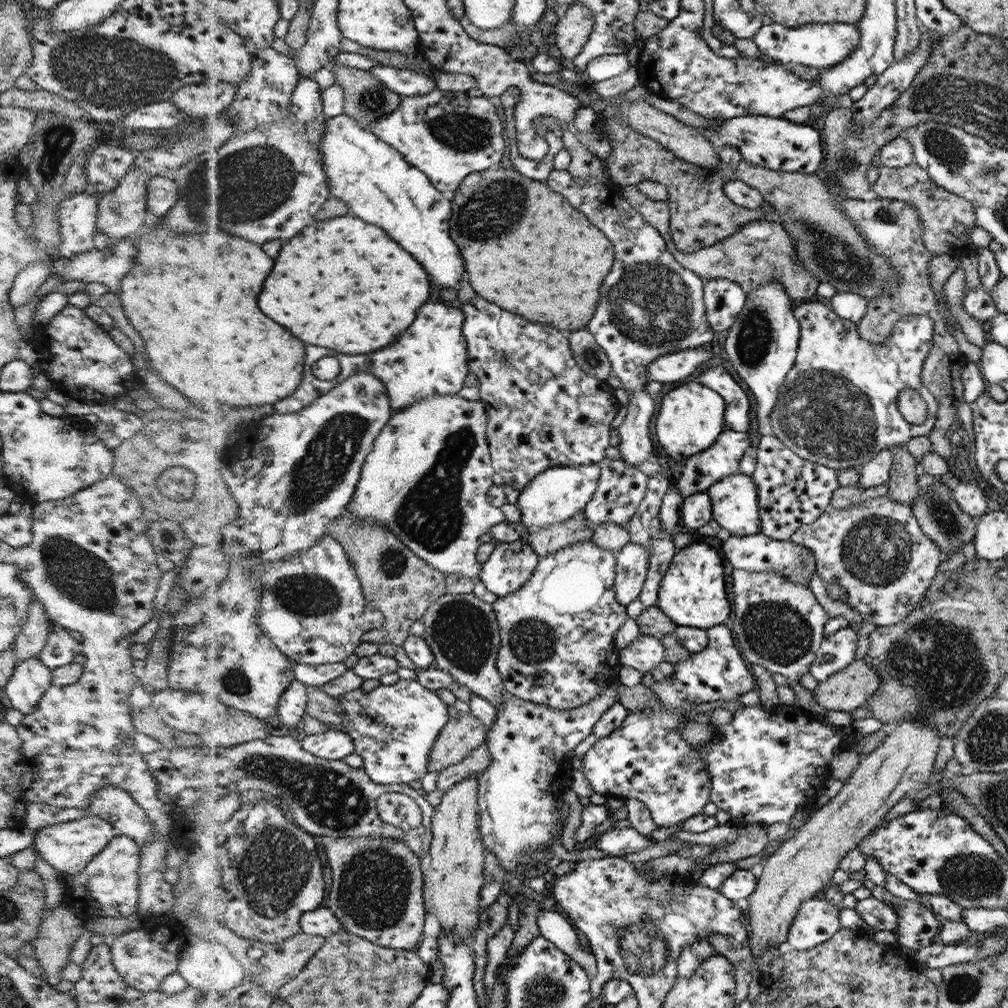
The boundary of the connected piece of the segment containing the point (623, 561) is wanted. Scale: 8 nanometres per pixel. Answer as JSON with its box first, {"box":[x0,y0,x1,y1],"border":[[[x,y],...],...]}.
{"box":[615,542,650,606],"border":[[[628,542],[622,549],[616,551],[618,558],[618,574],[615,578],[616,595],[624,606],[638,599],[644,585],[650,552],[646,548]]]}

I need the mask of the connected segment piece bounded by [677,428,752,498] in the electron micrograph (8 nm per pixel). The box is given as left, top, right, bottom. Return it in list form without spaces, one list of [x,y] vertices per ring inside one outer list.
[[[729,428],[710,449],[696,454],[686,463],[677,486],[684,498],[705,492],[710,486],[739,472],[742,454],[752,446],[750,436]]]

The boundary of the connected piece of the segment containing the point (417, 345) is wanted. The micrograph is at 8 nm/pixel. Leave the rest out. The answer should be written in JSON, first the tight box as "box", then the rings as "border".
{"box":[270,303,470,413],"border":[[[438,303],[424,306],[416,320],[416,326],[400,336],[400,342],[390,346],[388,350],[380,350],[376,354],[349,355],[336,354],[342,360],[342,374],[336,380],[320,380],[314,376],[312,368],[318,360],[326,356],[334,356],[334,350],[322,346],[308,346],[308,370],[300,388],[280,402],[276,402],[270,410],[280,413],[297,413],[326,396],[332,389],[348,381],[348,378],[363,372],[375,374],[388,385],[388,394],[392,397],[394,412],[408,407],[430,395],[456,395],[464,386],[466,374],[470,366],[467,340],[462,336],[466,317],[457,304]]]}

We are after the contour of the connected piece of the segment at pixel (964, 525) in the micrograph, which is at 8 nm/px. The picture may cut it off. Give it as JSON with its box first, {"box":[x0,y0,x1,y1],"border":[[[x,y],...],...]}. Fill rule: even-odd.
{"box":[912,479,977,557],"border":[[[939,479],[935,480],[931,486],[919,487],[916,497],[914,497],[912,510],[924,534],[932,538],[936,542],[936,546],[940,546],[940,552],[942,552],[944,557],[948,557],[954,554],[954,552],[961,552],[962,547],[960,546],[968,544],[972,540],[974,541],[976,537],[977,521],[974,521],[973,517],[966,513],[966,511],[960,509],[953,496],[953,490],[950,490]]]}

